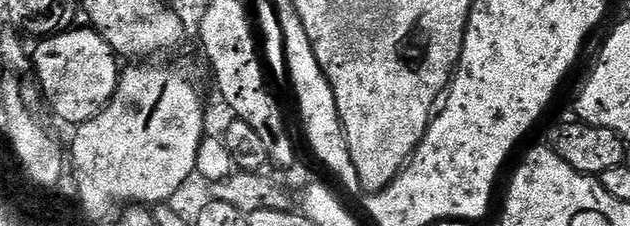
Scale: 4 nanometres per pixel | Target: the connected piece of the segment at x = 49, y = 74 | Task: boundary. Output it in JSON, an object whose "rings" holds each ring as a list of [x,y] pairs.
{"rings":[[[67,28],[59,33],[41,39],[38,47],[32,50],[32,70],[38,73],[38,82],[42,85],[42,94],[50,105],[50,110],[62,122],[67,122],[70,128],[82,126],[88,120],[95,118],[112,100],[118,87],[120,77],[120,58],[114,53],[101,36],[93,28],[78,30]]]}

